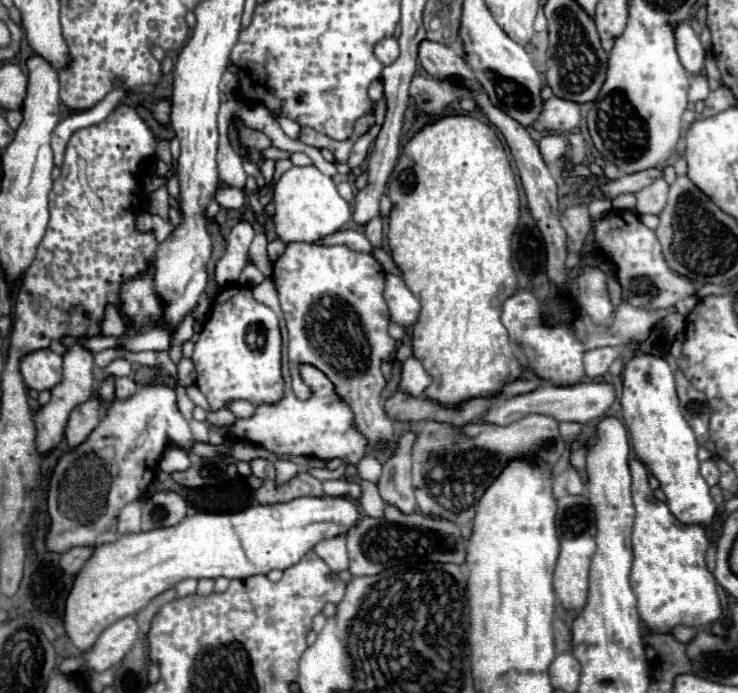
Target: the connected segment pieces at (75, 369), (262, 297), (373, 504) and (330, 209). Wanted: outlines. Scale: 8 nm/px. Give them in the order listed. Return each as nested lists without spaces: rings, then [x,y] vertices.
[[[63,339],[63,343],[69,347],[69,351],[63,357],[63,381],[51,389],[51,401],[39,409],[37,415],[33,415],[35,427],[37,427],[37,449],[39,453],[47,453],[53,447],[59,445],[63,431],[65,431],[65,423],[69,419],[69,411],[73,407],[77,407],[77,403],[83,403],[85,399],[89,399],[89,395],[93,395],[93,353],[89,353],[87,349],[83,349],[81,339]]]
[[[265,279],[263,283],[255,285],[255,287],[253,287],[253,297],[255,297],[259,303],[271,307],[271,309],[281,317],[281,307],[279,307],[279,299],[277,299],[277,289],[275,289],[275,285],[273,285],[271,279]]]
[[[361,481],[361,489],[363,489],[363,497],[359,501],[361,509],[365,511],[365,515],[379,519],[383,515],[385,503],[383,503],[379,491],[377,491],[377,485],[371,483],[371,481]]]
[[[315,165],[307,167],[291,167],[281,175],[273,191],[275,203],[275,231],[281,241],[307,241],[313,243],[329,233],[343,229],[343,225],[351,219],[351,209],[345,199],[337,193],[337,187],[331,177],[323,175]]]

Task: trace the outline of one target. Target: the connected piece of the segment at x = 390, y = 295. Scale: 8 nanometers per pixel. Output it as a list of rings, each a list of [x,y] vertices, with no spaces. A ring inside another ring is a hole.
[[[387,273],[383,297],[385,297],[387,305],[389,305],[389,313],[391,313],[391,321],[393,323],[397,323],[401,327],[411,327],[417,321],[421,303],[409,291],[409,287],[405,285],[401,275]]]

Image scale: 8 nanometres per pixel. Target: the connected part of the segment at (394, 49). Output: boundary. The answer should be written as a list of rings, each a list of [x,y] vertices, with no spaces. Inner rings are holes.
[[[387,37],[387,39],[381,39],[375,49],[373,49],[375,57],[383,63],[383,65],[389,65],[393,63],[393,59],[397,59],[399,55],[399,43],[395,37]]]

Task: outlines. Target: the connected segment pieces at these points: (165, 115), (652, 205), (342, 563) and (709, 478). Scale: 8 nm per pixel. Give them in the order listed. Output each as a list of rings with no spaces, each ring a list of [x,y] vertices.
[[[163,99],[159,103],[153,105],[153,117],[159,121],[159,123],[169,123],[169,113],[171,113],[171,101],[169,99]]]
[[[655,179],[649,187],[641,189],[637,193],[637,213],[639,215],[645,215],[645,213],[651,213],[651,215],[659,215],[667,203],[667,191],[669,191],[669,185],[665,183],[665,179]]]
[[[337,535],[331,539],[323,539],[315,545],[315,553],[329,565],[331,571],[343,571],[349,567],[345,541],[347,541],[345,535]]]
[[[703,461],[701,463],[701,475],[709,485],[717,485],[719,483],[719,469],[715,465],[715,461]]]

